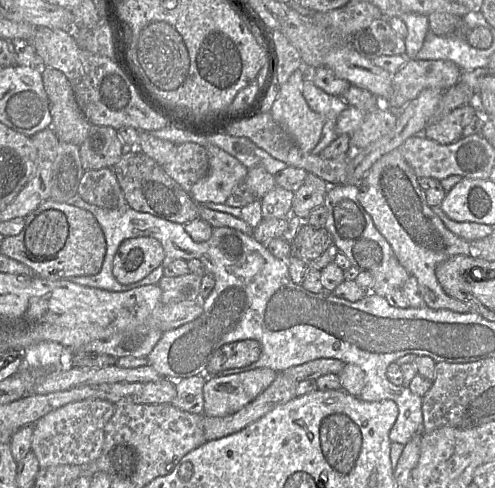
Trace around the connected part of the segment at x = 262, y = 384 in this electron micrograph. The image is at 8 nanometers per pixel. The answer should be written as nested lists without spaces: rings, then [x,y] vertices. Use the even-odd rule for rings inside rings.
[[[259,368],[237,374],[208,376],[203,386],[203,414],[224,417],[239,411],[268,388],[277,374],[270,368]]]

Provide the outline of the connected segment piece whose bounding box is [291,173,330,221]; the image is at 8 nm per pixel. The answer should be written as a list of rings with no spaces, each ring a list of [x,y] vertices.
[[[308,173],[303,184],[294,193],[291,215],[305,221],[315,208],[324,204],[329,187],[322,178]]]

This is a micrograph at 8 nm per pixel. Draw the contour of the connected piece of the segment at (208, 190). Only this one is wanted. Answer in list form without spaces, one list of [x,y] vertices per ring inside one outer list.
[[[206,145],[205,149],[209,158],[208,173],[191,187],[189,194],[198,204],[225,204],[233,190],[243,183],[248,169],[216,145]]]

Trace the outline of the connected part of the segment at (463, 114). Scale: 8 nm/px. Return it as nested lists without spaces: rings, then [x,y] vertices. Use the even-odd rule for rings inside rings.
[[[463,105],[451,111],[438,122],[428,124],[422,135],[439,144],[451,144],[463,137],[462,132],[471,118],[477,113],[474,106]]]

